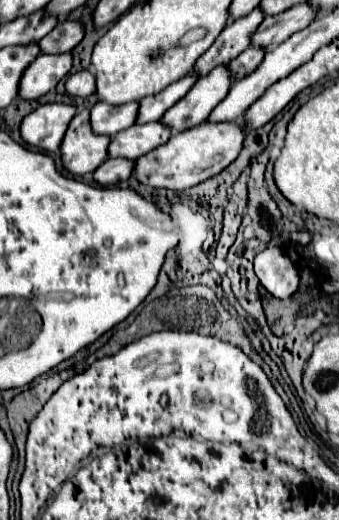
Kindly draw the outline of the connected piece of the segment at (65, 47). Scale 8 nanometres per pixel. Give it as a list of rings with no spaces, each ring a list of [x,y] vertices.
[[[78,20],[60,22],[50,34],[46,34],[38,44],[42,54],[62,54],[72,52],[84,38],[84,24]]]

